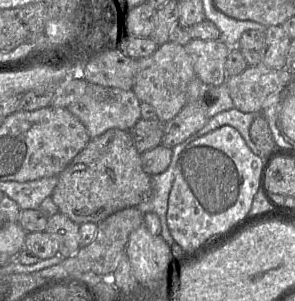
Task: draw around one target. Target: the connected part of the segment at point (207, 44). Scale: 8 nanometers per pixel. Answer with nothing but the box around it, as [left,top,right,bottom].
[184,39,231,86]

